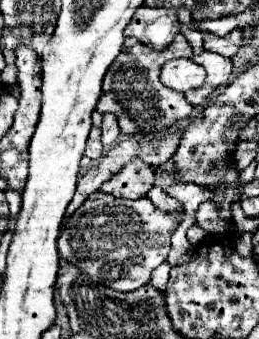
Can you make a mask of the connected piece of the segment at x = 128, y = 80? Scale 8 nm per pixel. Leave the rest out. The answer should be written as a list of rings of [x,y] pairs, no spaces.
[[[127,37],[123,47],[125,47],[125,51],[121,51],[117,55],[117,61],[113,61],[109,73],[105,75],[103,93],[99,97],[97,111],[117,115],[117,121],[119,121],[123,135],[157,133],[157,131],[167,129],[185,117],[191,117],[193,105],[187,103],[185,95],[177,93],[173,89],[165,89],[159,81],[161,67],[169,59],[193,57],[193,51],[191,51],[189,43],[185,41],[185,37],[175,37],[175,41],[169,47],[165,47],[163,51],[155,51],[133,37]]]

